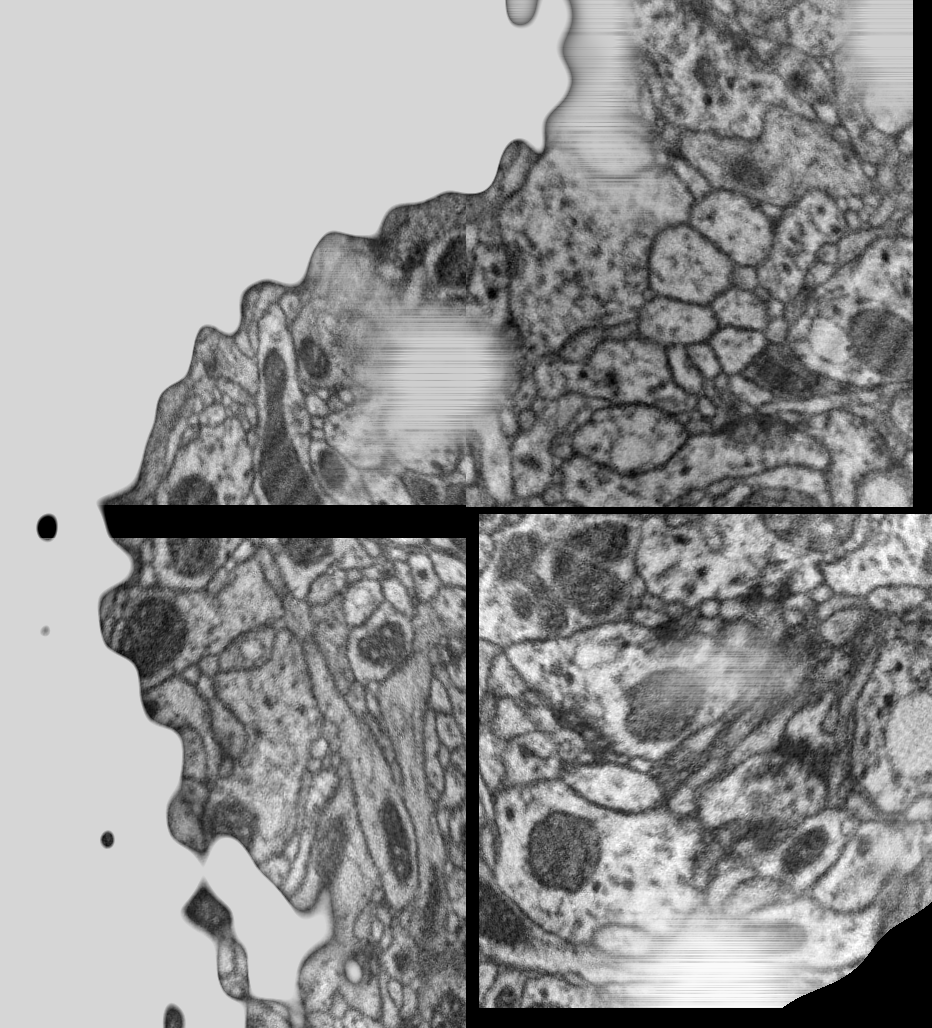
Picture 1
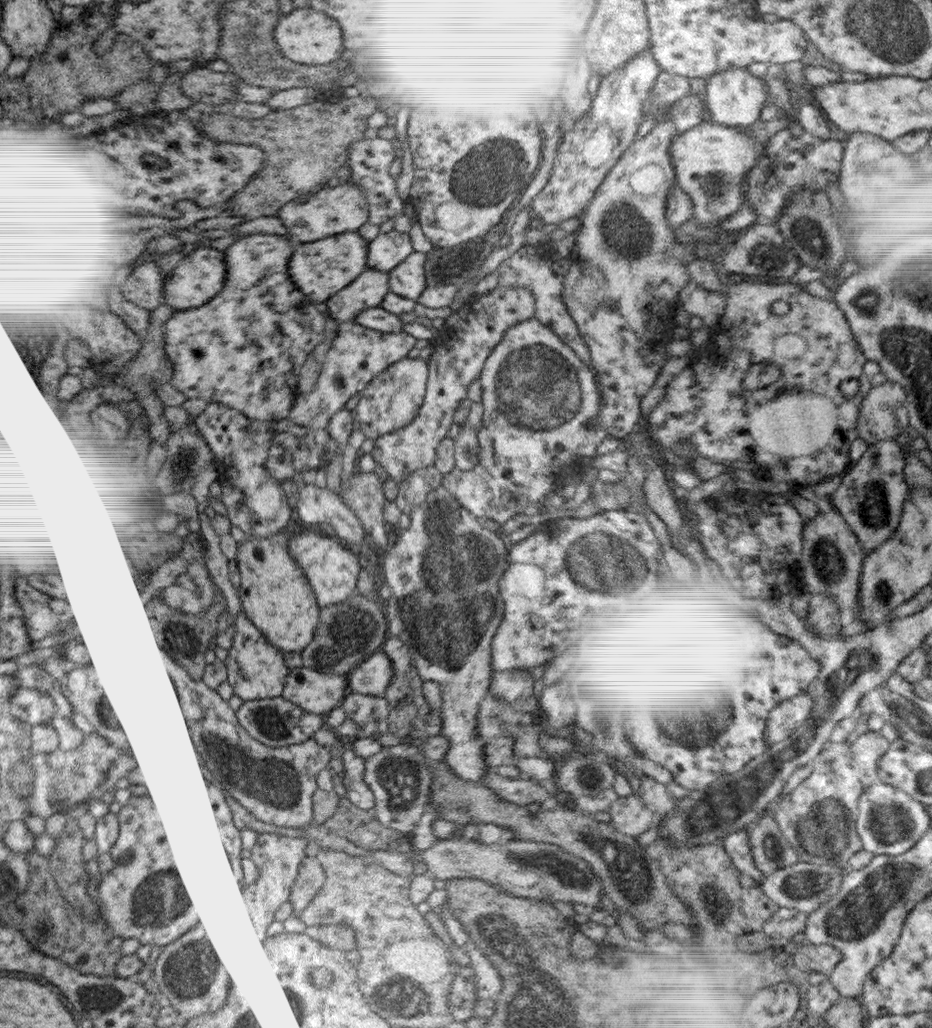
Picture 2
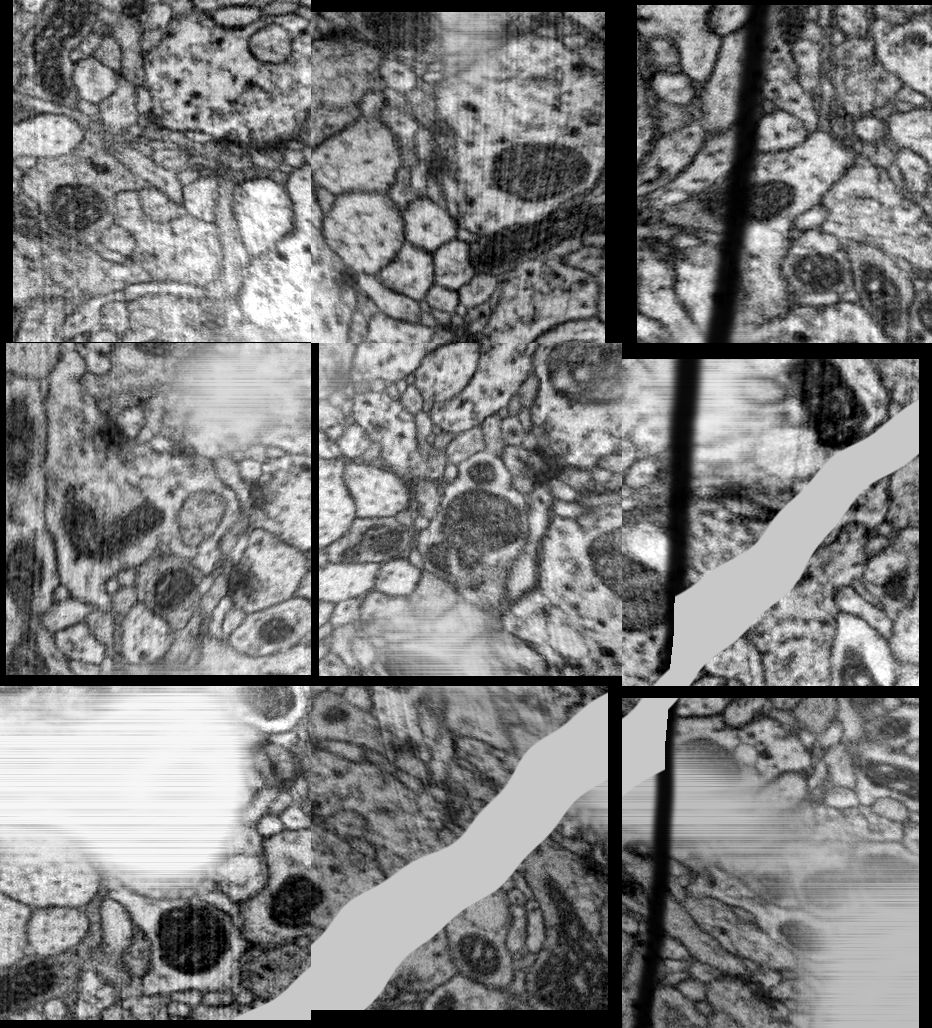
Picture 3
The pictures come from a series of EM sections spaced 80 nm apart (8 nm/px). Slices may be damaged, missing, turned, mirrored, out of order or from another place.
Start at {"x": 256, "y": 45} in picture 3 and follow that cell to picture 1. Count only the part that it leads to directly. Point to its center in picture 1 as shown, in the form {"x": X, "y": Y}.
{"x": 799, "y": 157}

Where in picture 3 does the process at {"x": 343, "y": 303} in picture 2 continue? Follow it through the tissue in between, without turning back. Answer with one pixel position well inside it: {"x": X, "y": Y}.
{"x": 415, "y": 273}

